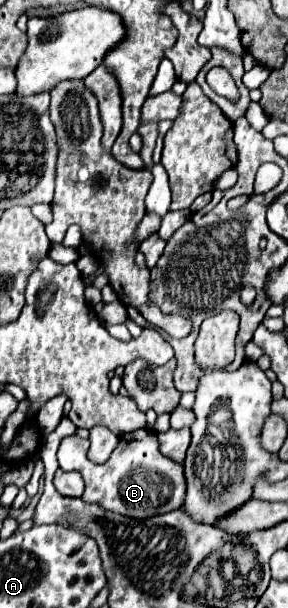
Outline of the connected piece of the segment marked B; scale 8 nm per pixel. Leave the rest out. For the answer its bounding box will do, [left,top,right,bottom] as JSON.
[57,428,187,520]

